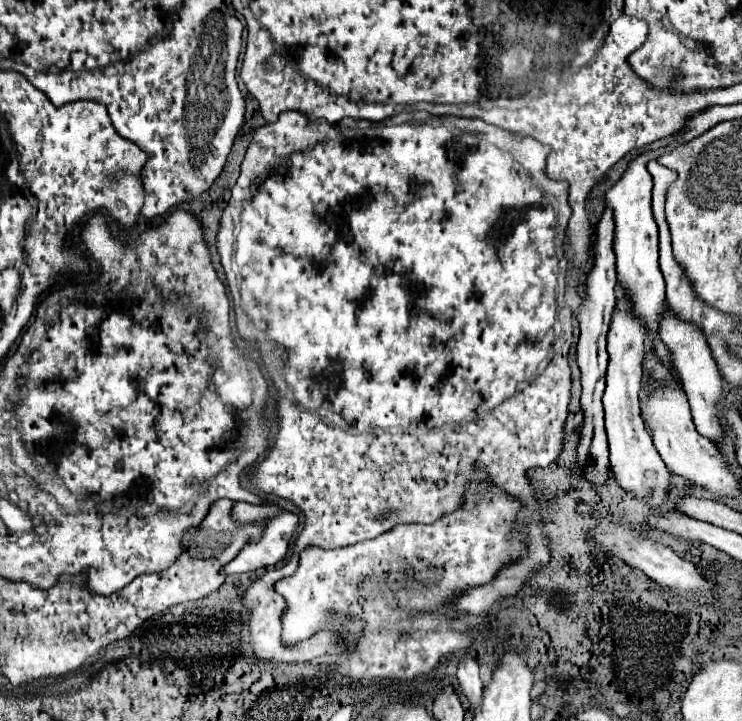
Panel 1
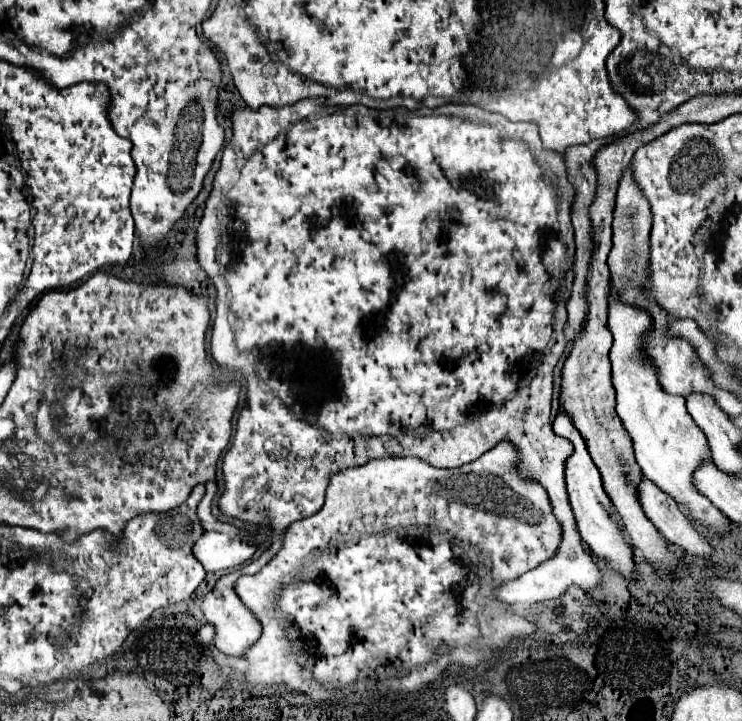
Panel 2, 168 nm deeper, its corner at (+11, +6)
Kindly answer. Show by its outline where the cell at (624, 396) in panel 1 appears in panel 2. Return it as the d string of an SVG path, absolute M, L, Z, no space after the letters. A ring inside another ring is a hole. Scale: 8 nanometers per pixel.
M647 478L639 482L639 500L645 516L671 544L681 546L687 554L697 558L709 558L713 554L707 538L691 526L689 518L685 518L675 500L671 500Z

